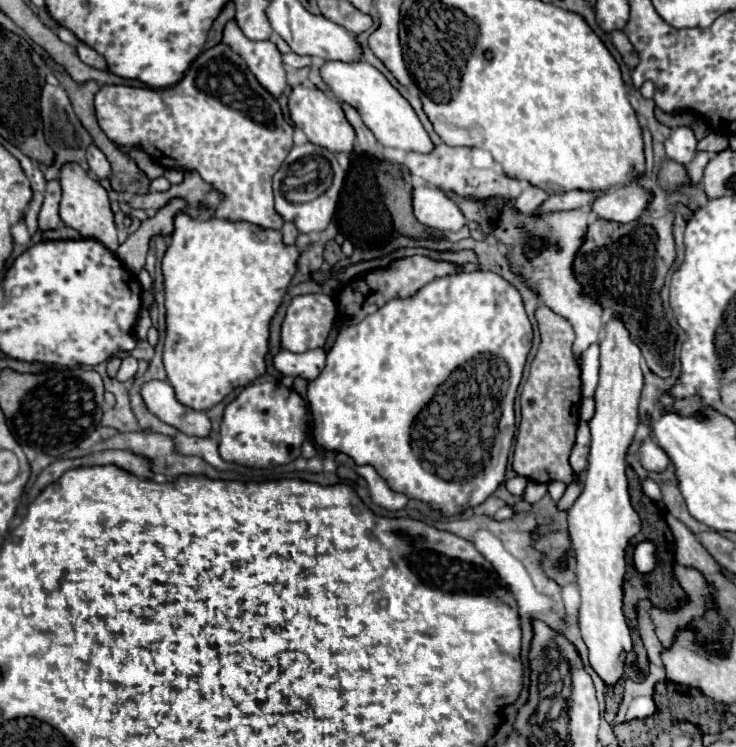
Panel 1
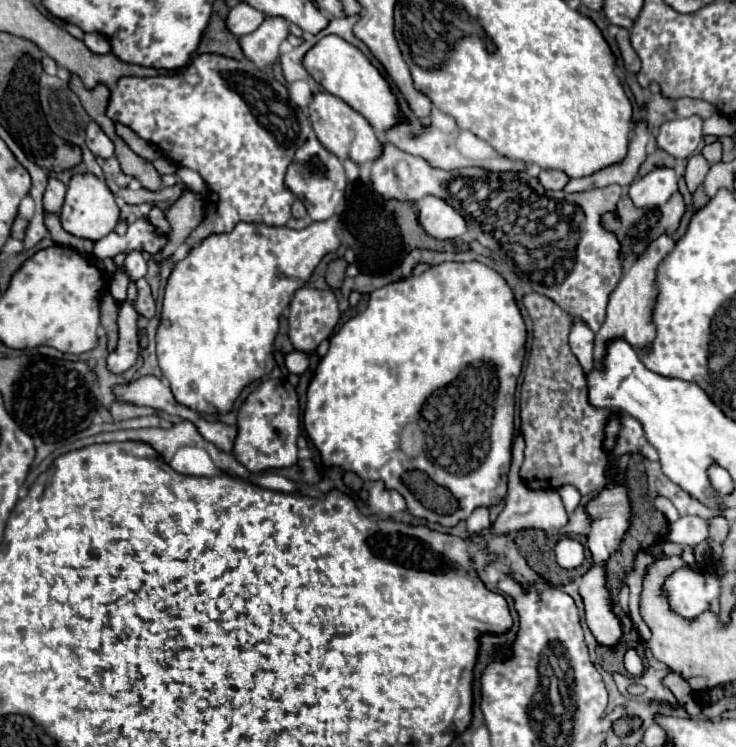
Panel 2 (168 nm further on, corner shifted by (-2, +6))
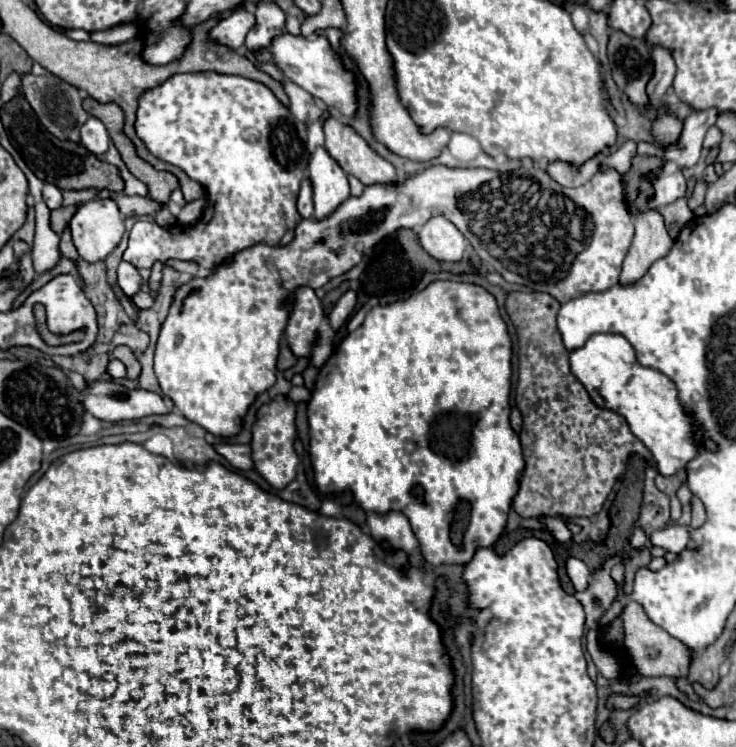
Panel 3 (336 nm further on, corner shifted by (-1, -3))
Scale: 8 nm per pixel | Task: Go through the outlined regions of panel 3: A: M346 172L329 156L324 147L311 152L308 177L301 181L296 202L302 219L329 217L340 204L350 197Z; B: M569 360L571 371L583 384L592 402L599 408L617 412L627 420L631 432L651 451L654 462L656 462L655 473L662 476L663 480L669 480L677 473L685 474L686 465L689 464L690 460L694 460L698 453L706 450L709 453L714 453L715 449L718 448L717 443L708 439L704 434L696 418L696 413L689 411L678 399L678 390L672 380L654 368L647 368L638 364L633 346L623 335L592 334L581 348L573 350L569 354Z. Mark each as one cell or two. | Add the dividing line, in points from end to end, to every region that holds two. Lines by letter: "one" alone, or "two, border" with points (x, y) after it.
A: two, border (308, 177), (311, 197), (314, 216)
B: one

